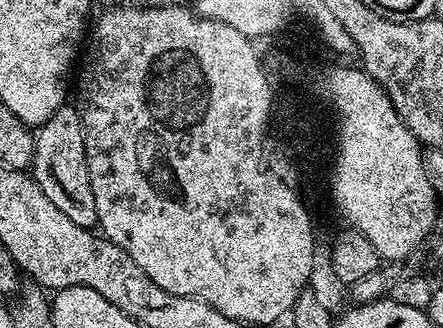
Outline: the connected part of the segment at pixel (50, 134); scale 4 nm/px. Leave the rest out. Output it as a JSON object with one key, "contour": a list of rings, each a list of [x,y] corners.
{"contour":[[[75,106],[59,107],[35,132],[32,149],[32,166],[30,174],[36,184],[50,197],[54,209],[62,209],[74,225],[89,229],[97,226],[94,209],[94,189],[90,189],[90,173],[86,169],[86,149],[84,148],[84,130]]]}

